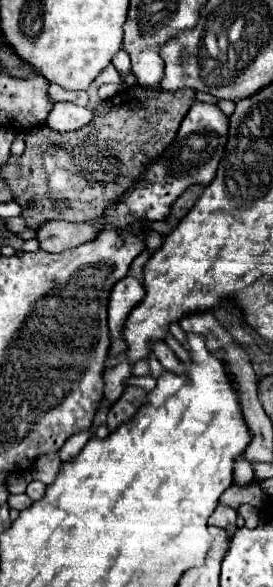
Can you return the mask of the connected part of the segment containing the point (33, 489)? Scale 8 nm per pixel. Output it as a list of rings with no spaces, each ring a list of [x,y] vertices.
[[[32,480],[26,488],[26,494],[32,498],[32,500],[40,500],[44,494],[46,494],[46,484],[42,484],[40,480]]]

